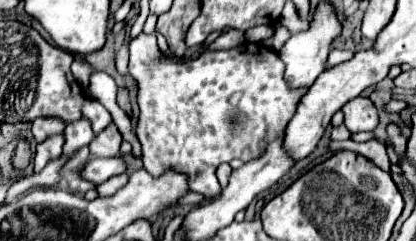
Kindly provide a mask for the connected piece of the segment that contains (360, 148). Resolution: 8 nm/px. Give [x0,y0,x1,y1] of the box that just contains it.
[328,139,390,173]

